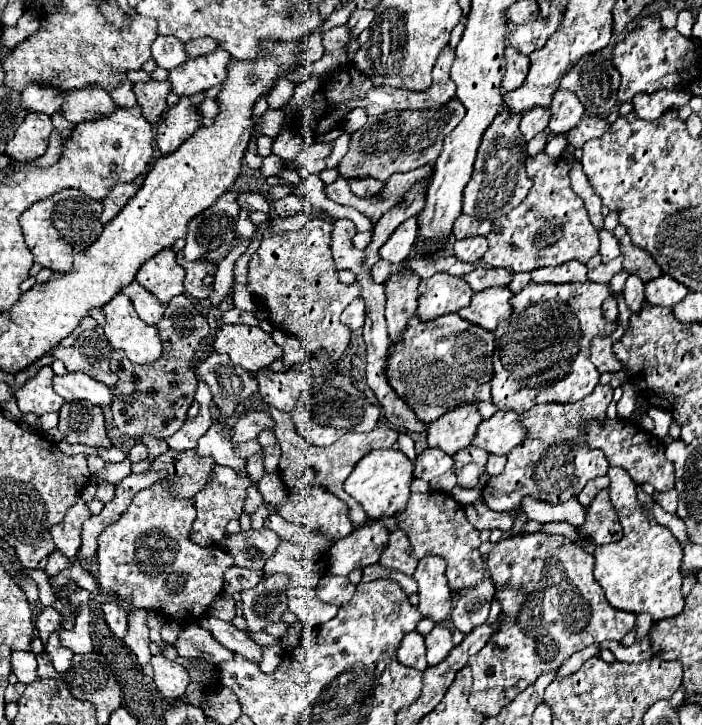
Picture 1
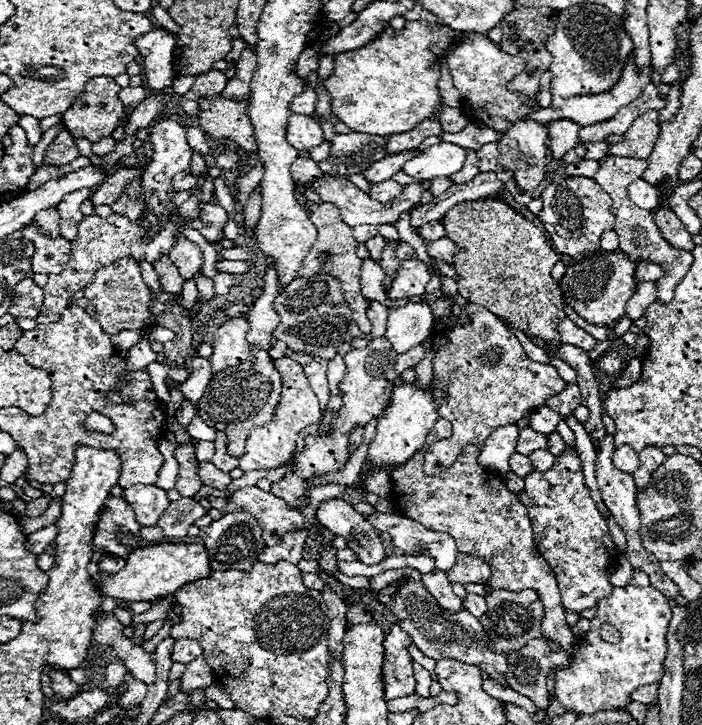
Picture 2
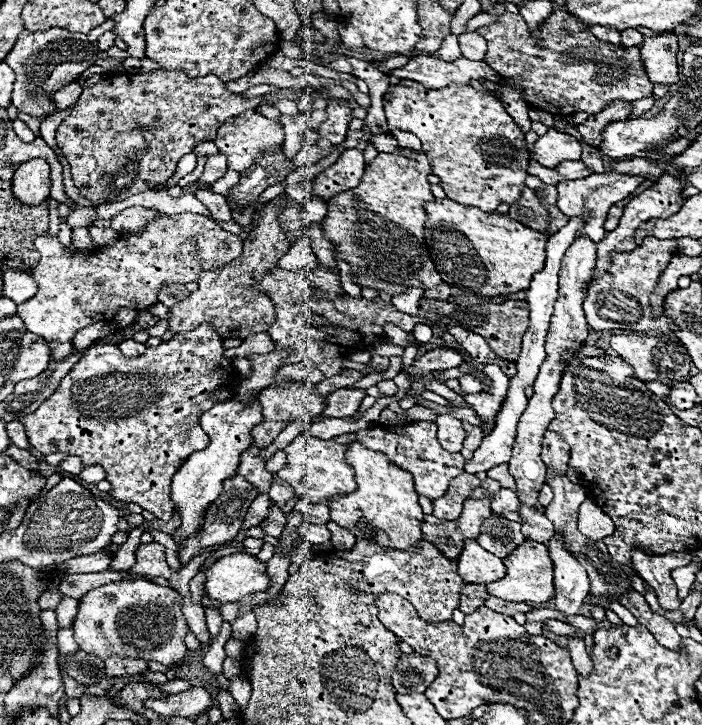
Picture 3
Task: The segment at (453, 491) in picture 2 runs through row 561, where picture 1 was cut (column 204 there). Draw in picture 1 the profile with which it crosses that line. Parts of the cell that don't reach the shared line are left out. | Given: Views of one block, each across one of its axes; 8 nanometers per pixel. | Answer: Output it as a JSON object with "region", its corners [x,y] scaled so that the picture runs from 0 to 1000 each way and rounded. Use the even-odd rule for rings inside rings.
{"region":[[[302,643],[299,648],[299,665],[291,670],[291,676],[285,676],[276,687],[274,695],[279,701],[279,717],[274,723],[271,731],[271,742],[285,750],[285,753],[299,753],[305,748],[313,748],[319,739],[319,728],[330,714],[342,714],[345,709],[345,698],[348,698],[348,687],[350,687],[350,673],[356,670],[356,659],[353,654],[339,657],[336,648],[322,646],[322,643]]]}

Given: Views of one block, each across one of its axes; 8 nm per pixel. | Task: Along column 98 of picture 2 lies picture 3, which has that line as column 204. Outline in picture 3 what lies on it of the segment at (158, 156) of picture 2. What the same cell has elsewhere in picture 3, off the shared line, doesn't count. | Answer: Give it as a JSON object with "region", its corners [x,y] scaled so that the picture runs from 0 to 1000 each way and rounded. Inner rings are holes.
{"region":[[[228,292],[199,323],[174,320],[162,337],[137,342],[130,350],[100,350],[68,320],[51,328],[51,345],[60,350],[46,372],[54,403],[46,414],[26,422],[26,436],[34,441],[40,458],[68,472],[77,497],[94,497],[105,483],[105,463],[117,452],[160,441],[171,425],[208,428],[225,417],[225,400],[234,392],[282,389],[288,372],[330,361],[345,348],[345,328],[316,317],[288,295],[239,298]]]}

